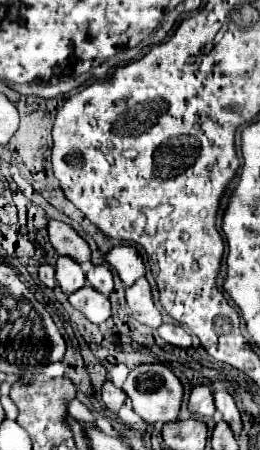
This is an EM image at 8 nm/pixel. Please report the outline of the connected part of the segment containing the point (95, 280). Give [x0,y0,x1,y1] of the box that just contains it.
[86,265,114,295]

